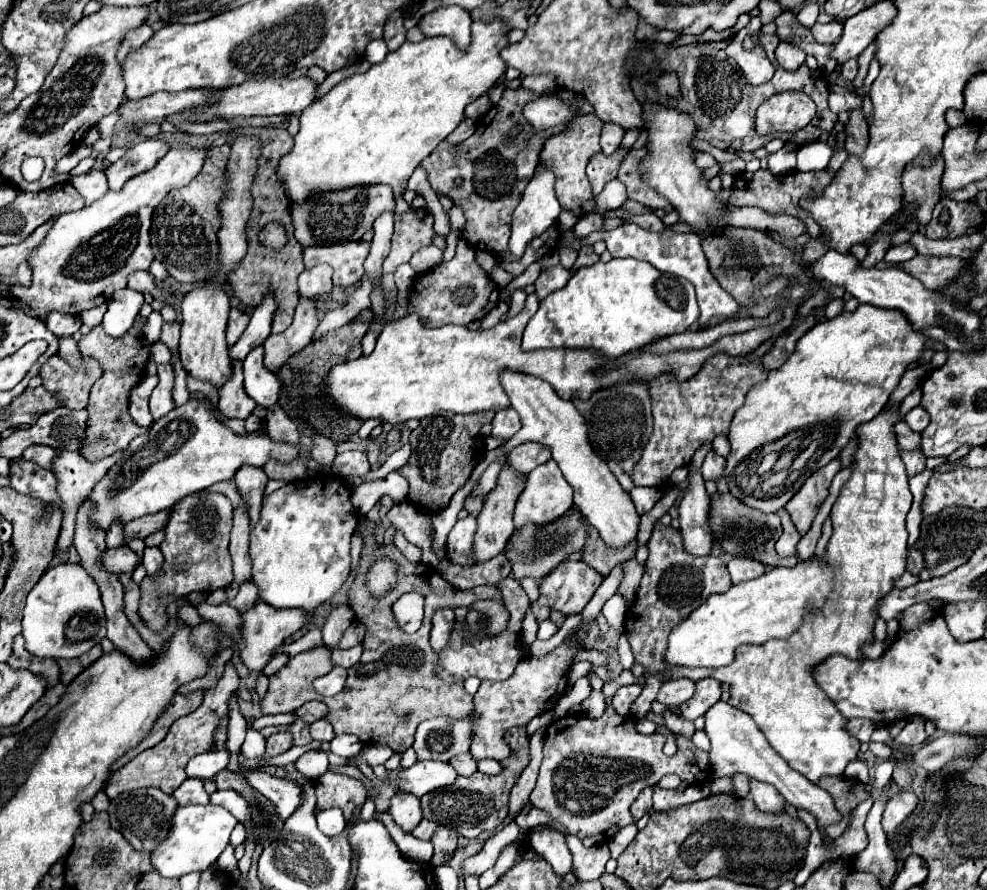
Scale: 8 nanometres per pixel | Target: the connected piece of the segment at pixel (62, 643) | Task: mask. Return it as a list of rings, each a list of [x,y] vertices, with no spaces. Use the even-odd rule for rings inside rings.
[[[80,563],[50,567],[26,599],[22,635],[26,649],[40,659],[74,659],[106,637],[106,617],[96,581]]]

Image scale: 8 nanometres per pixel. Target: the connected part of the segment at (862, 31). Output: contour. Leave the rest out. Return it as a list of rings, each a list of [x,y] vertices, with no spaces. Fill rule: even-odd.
[[[880,1],[860,11],[856,17],[844,23],[842,37],[834,45],[832,57],[838,61],[838,65],[858,57],[876,39],[876,35],[884,27],[888,27],[888,23],[892,23],[894,17],[896,17],[896,5],[892,5],[892,1]]]

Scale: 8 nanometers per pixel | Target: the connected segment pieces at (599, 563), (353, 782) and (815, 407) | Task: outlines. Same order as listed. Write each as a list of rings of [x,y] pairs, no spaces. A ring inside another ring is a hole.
[[[590,527],[586,545],[584,545],[584,563],[588,563],[590,567],[594,567],[602,577],[608,577],[608,573],[612,571],[614,565],[634,557],[636,553],[636,541],[630,543],[630,547],[626,549],[614,549],[614,547],[606,547],[606,543],[600,539],[598,531],[594,527]]]
[[[324,773],[315,783],[317,809],[326,810],[340,807],[346,821],[356,807],[362,807],[366,801],[366,789],[360,779],[352,779],[342,773]]]
[[[860,305],[854,313],[844,311],[840,317],[816,323],[798,339],[794,355],[780,369],[770,371],[762,385],[748,391],[746,403],[736,411],[728,435],[732,449],[726,457],[724,471],[730,493],[762,513],[776,513],[780,507],[784,507],[796,495],[808,475],[838,457],[846,443],[856,435],[858,427],[872,421],[884,409],[908,365],[922,357],[926,341],[924,331],[916,331],[902,311],[888,311],[872,305]],[[776,459],[792,459],[792,463],[780,471],[774,471],[774,495],[766,495],[762,483],[764,477],[774,469]]]

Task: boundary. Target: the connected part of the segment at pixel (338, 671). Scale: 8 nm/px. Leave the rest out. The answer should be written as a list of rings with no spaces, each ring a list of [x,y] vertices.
[[[334,667],[328,675],[316,677],[316,679],[312,681],[312,687],[314,687],[320,695],[324,695],[324,697],[332,697],[332,695],[336,695],[336,693],[342,691],[344,681],[346,681],[346,675],[348,675],[348,669],[344,669],[344,667]]]

